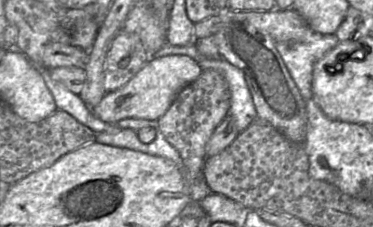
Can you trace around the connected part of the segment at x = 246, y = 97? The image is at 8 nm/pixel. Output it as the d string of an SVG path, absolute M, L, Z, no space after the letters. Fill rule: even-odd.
M166 42L160 50L150 56L162 57L176 54L187 55L197 61L202 70L213 69L224 77L231 92L228 114L233 118L239 133L258 119L253 98L242 70L223 58L208 58L203 56L197 50L194 42L185 46L173 46Z

